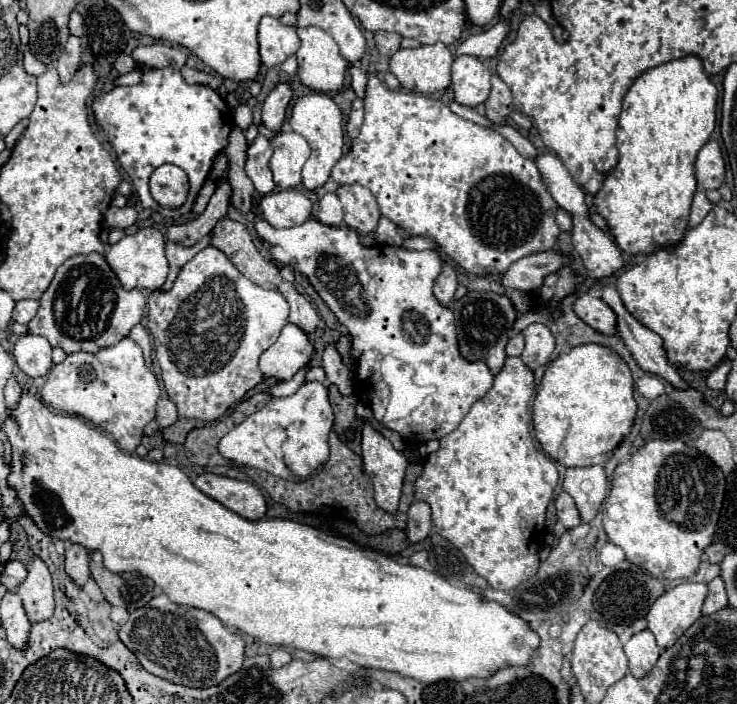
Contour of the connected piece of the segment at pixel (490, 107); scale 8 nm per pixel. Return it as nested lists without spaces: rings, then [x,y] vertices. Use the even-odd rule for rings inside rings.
[[[492,76],[490,82],[492,82],[492,90],[490,90],[488,100],[484,102],[486,116],[492,122],[504,124],[506,118],[508,118],[508,114],[514,110],[514,106],[512,106],[512,94],[510,94],[510,88],[500,80],[500,76]]]

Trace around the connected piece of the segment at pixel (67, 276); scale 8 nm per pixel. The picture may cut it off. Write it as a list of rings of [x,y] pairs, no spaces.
[[[102,254],[72,256],[56,270],[54,280],[40,298],[38,314],[28,322],[28,330],[48,338],[52,346],[60,346],[66,354],[98,352],[128,336],[132,326],[142,320],[144,304],[140,290],[122,288]]]

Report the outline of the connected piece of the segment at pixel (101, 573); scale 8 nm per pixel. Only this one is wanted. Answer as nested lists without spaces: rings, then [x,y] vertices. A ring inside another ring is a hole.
[[[94,550],[90,558],[92,578],[98,582],[104,598],[112,606],[124,606],[128,612],[144,606],[154,596],[154,582],[138,572],[114,574],[104,568],[102,552]]]

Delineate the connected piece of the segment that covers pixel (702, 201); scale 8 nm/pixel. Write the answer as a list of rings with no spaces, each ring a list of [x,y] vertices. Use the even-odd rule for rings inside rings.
[[[698,190],[698,192],[694,194],[694,202],[692,202],[690,218],[688,218],[688,228],[698,226],[698,224],[704,220],[704,216],[710,212],[710,208],[712,208],[712,204],[710,204],[710,200],[706,198],[704,190]]]

